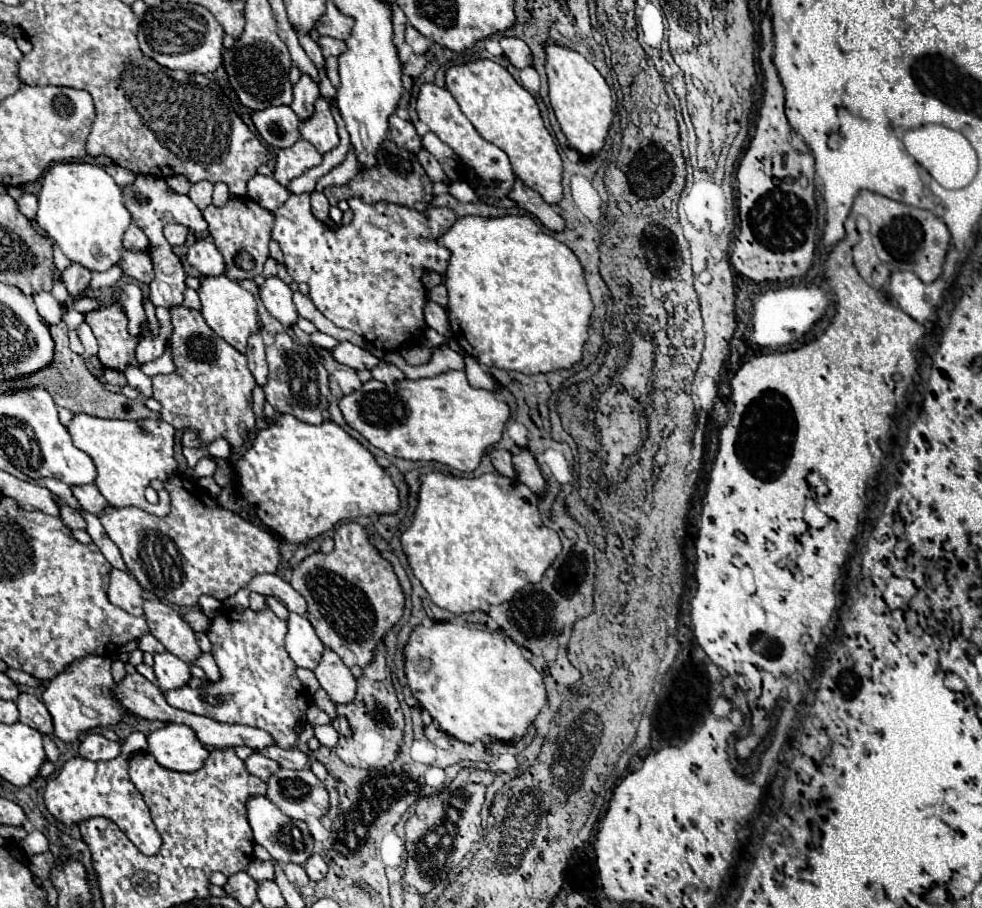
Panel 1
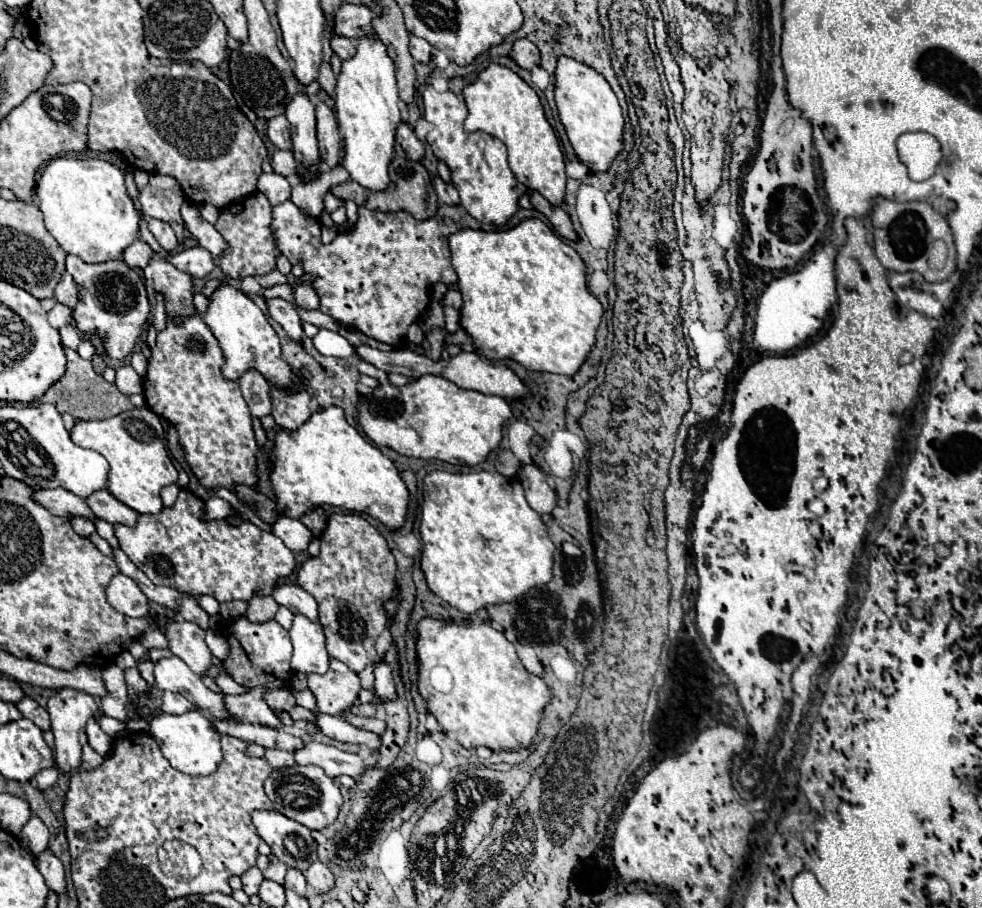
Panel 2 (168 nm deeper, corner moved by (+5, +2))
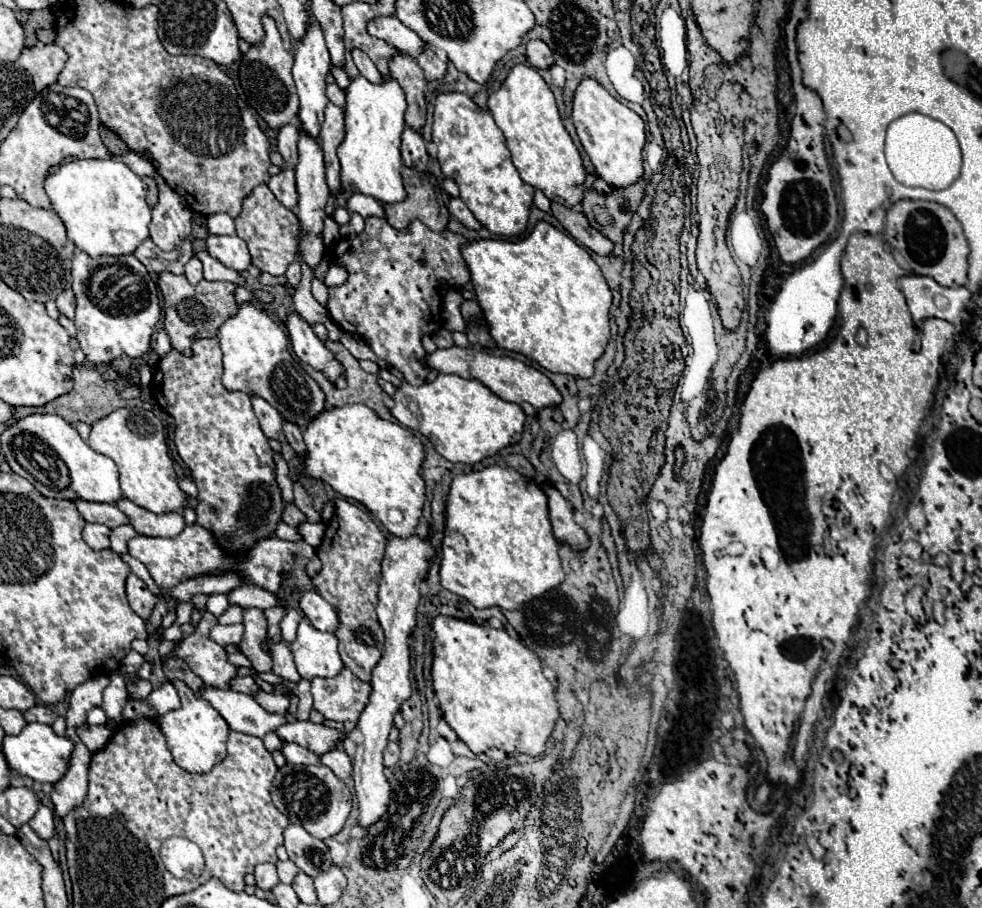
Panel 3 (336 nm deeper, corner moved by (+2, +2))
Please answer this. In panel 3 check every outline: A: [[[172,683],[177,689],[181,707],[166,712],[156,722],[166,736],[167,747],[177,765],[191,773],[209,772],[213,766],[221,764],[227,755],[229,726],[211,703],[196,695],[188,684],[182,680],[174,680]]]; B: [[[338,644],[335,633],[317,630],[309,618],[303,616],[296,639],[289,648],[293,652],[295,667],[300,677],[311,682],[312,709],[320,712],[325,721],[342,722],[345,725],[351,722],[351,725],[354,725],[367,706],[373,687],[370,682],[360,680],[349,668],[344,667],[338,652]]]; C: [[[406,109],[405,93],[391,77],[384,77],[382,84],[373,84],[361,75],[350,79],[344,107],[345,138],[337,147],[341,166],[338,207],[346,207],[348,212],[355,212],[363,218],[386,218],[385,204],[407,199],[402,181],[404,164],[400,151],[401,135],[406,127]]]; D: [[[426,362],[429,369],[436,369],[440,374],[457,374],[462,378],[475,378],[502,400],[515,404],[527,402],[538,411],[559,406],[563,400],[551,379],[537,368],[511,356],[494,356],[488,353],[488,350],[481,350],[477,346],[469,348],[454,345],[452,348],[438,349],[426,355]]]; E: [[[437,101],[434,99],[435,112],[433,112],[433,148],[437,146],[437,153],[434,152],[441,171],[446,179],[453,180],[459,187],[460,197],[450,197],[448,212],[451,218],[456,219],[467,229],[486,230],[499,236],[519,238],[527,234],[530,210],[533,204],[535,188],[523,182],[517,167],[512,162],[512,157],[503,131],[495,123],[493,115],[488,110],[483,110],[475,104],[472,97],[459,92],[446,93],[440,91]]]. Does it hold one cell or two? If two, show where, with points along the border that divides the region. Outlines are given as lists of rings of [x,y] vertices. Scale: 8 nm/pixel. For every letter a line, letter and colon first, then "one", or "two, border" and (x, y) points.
A: one
B: two, border (344, 667), (335, 675), (327, 677), (318, 676), (310, 680)
C: two, border (383, 205), (369, 195), (361, 194), (357, 191), (346, 202), (346, 206)
D: one
E: two, border (460, 197), (472, 214), (484, 226)

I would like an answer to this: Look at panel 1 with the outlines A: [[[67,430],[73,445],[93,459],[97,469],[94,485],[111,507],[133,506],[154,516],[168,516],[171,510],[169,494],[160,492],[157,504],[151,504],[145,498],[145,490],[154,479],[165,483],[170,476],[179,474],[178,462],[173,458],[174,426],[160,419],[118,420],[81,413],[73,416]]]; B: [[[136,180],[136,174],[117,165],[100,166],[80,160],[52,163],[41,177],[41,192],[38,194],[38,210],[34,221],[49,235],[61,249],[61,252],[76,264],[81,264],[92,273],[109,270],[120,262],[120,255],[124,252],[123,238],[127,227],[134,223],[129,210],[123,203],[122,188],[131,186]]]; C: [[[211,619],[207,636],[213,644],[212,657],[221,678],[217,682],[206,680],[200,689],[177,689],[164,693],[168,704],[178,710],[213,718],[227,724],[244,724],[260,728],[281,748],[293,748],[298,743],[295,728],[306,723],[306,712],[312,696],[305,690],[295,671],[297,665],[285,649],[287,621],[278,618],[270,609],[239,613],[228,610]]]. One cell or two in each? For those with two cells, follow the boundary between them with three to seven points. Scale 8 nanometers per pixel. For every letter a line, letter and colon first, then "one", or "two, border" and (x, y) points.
A: one
B: two, border (104, 167), (112, 178), (121, 189)
C: one

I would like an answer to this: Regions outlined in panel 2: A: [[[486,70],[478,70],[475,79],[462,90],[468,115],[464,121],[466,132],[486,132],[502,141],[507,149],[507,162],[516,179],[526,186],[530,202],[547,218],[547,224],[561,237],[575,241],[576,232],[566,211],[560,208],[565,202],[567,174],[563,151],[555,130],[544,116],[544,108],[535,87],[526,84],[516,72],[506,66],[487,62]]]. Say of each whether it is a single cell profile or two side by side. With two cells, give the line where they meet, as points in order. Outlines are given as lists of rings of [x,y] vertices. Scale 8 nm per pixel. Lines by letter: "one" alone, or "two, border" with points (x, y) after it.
A: two, border (528, 191), (537, 191), (553, 205), (559, 207)

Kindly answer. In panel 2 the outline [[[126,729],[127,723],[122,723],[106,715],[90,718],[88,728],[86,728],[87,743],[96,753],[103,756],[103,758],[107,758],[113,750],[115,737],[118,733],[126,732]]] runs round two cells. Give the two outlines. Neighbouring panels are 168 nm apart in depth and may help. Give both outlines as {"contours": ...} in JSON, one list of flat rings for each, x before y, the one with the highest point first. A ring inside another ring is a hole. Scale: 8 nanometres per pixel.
{"contours":[[[102,715,97,717,98,725,100,725,100,729,104,731,105,734,108,734,112,737,117,737,118,733,126,732,127,723,122,723,115,718]],[[97,717,90,718,88,720,88,728,86,728,86,734,88,734,87,743,96,751,96,753,107,758,113,750,113,744,115,744,115,737,105,734,100,725,98,725]]]}

